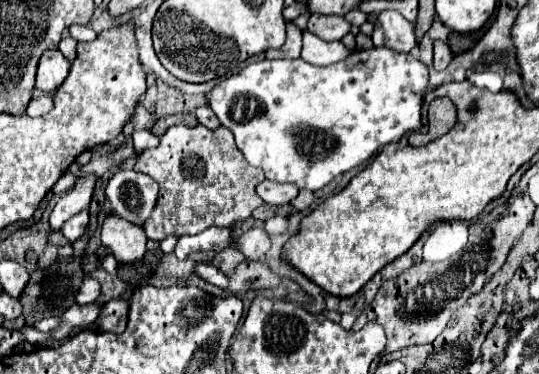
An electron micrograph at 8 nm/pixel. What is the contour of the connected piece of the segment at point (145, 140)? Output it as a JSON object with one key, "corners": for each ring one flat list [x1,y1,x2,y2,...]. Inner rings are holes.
{"corners":[[136,131,132,137,134,137,134,153,136,155,144,153,146,149,158,147,158,143,160,143,160,139,156,135,152,135,150,131]]}

